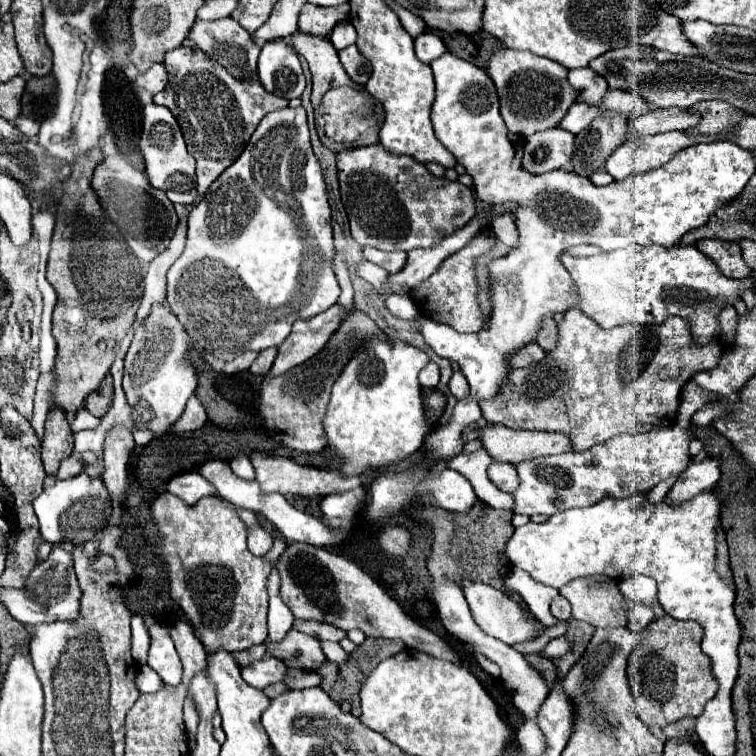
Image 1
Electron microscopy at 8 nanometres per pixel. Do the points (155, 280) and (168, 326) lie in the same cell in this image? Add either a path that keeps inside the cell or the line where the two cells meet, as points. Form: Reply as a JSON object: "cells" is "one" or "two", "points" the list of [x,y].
{"cells":"two","points":[[136,326],[144,324],[155,305],[166,302]]}

